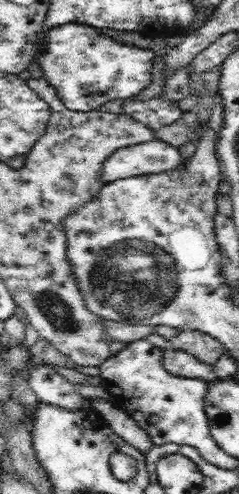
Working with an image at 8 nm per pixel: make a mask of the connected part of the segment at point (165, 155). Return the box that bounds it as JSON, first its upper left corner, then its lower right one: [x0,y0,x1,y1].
[102,140,183,183]

